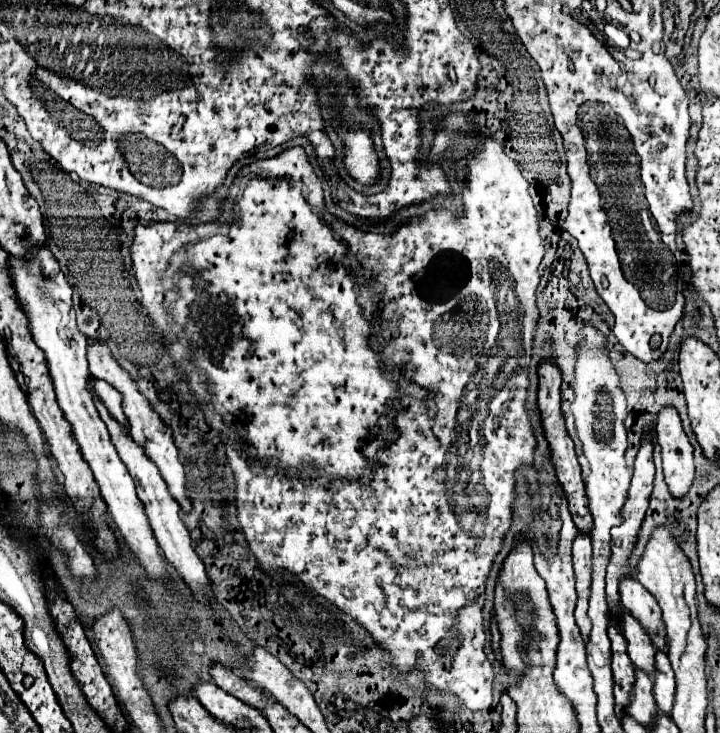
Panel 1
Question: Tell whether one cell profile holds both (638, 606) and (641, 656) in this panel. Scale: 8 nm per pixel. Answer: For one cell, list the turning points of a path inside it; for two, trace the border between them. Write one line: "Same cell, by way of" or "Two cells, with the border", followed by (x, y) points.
Two cells, with the border (623, 610), (628, 610), (632, 613), (636, 617), (637, 622), (648, 631), (649, 638), (651, 638), (656, 650)

